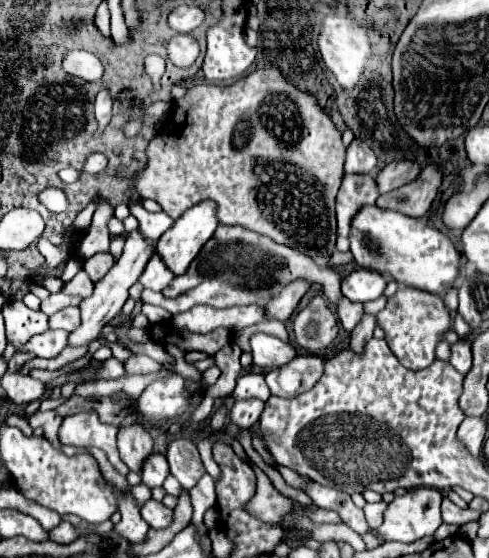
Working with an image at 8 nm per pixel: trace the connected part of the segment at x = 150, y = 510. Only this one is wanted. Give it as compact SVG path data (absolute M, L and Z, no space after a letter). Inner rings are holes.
M147 501L145 507L141 507L141 517L149 523L153 529L165 529L173 521L173 509L165 507L161 501Z

